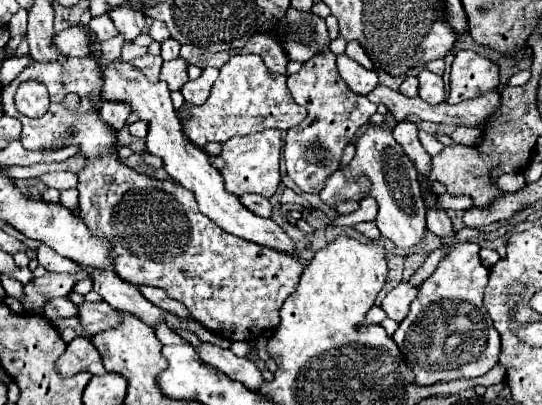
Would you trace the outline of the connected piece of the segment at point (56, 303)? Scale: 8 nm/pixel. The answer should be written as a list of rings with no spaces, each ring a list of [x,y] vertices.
[[[52,298],[46,306],[46,316],[50,320],[74,318],[74,316],[78,316],[78,306],[72,304],[68,298]]]

